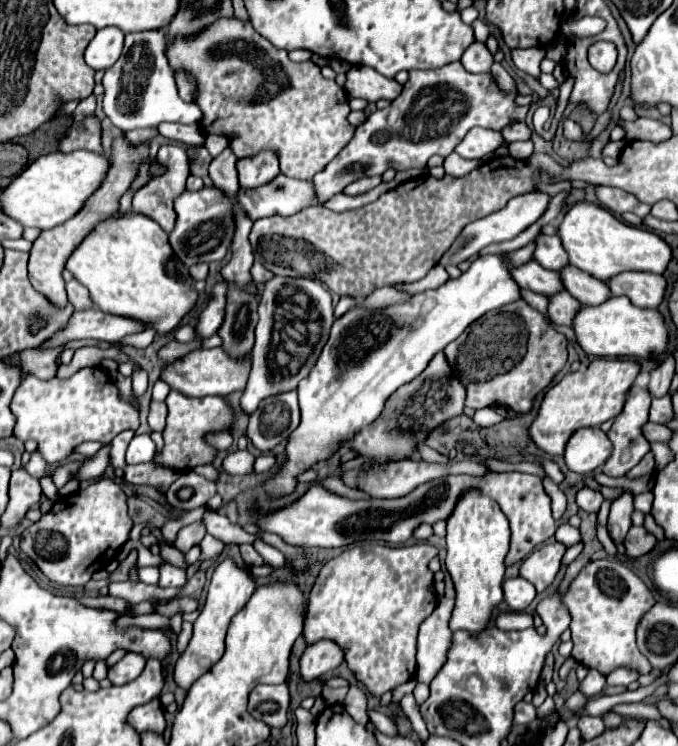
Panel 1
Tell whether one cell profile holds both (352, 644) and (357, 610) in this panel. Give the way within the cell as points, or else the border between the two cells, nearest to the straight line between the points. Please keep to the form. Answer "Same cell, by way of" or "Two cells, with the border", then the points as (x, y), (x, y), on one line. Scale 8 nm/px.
Same cell, by way of (350, 627)

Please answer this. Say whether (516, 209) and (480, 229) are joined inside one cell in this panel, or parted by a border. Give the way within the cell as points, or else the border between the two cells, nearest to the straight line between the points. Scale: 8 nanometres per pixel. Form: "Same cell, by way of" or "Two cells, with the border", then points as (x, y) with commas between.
Same cell, by way of (498, 219)

